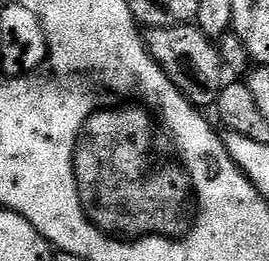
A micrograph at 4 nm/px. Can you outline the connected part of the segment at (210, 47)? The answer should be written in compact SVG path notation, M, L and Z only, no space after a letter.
M187 23L176 24L170 28L149 28L144 33L144 38L153 59L164 68L173 85L195 107L209 110L216 105L223 87L223 63L218 45L210 37L204 36L192 23Z

